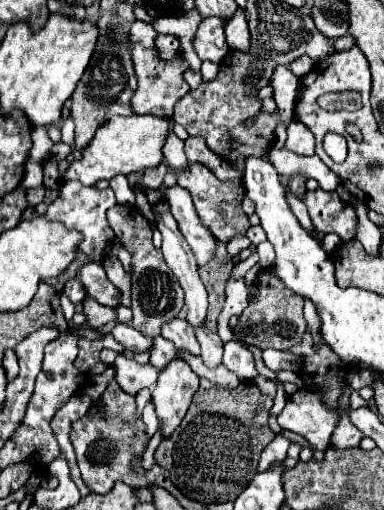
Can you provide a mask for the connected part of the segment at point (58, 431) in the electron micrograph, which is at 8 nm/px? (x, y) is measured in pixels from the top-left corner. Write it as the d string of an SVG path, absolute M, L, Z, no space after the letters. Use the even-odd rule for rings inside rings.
M80 392L80 394L74 394L58 412L56 412L56 418L52 418L52 430L54 430L54 436L60 444L60 450L62 450L62 456L68 460L68 466L70 466L70 476L74 480L74 484L78 486L80 494L88 494L88 486L84 484L82 476L80 476L80 470L78 470L78 464L76 464L76 456L74 456L74 450L72 450L72 444L70 444L70 426L74 420L82 418L92 406L92 400L86 392Z

